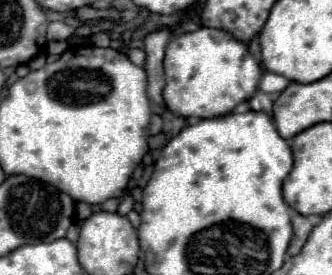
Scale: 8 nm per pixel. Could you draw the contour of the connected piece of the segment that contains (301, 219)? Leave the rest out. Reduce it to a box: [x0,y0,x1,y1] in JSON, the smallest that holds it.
[288,213,312,257]

